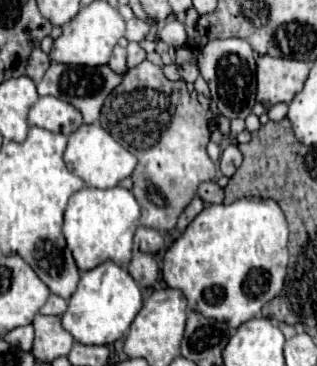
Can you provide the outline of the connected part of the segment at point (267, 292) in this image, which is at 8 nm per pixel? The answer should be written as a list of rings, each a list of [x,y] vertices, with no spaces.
[[[242,198],[232,204],[210,204],[198,214],[186,232],[166,250],[162,278],[170,288],[178,288],[188,298],[188,308],[226,322],[236,330],[242,322],[254,318],[260,308],[276,298],[284,286],[288,266],[288,224],[278,202],[272,198]]]

